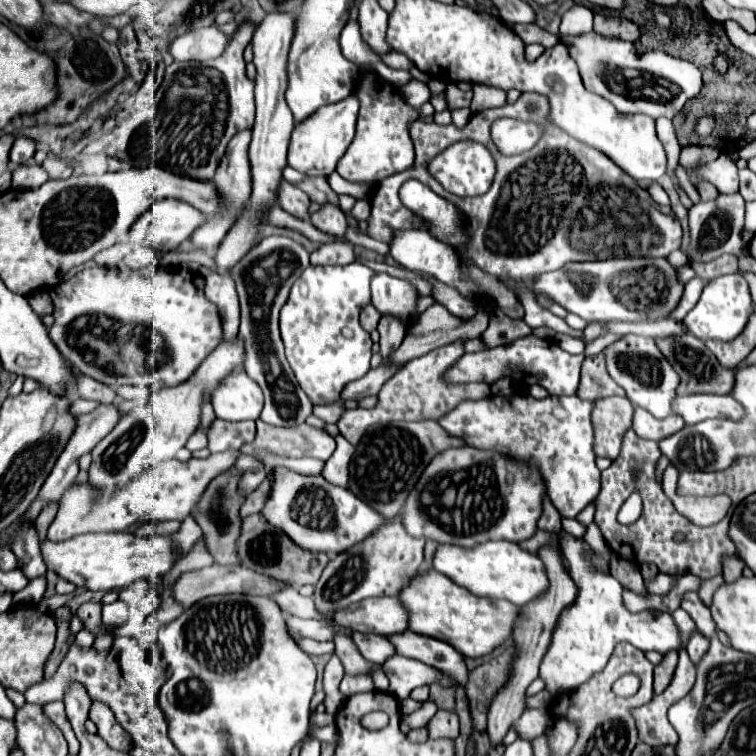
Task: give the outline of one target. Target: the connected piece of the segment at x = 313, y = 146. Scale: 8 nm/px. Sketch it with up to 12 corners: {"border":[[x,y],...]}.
{"border":[[356,92],[294,126],[288,164],[330,176],[354,138]]}

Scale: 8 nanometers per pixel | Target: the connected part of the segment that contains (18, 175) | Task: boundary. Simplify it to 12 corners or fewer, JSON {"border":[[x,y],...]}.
{"border":[[22,164],[12,172],[18,190],[40,188],[48,172],[38,164]]}

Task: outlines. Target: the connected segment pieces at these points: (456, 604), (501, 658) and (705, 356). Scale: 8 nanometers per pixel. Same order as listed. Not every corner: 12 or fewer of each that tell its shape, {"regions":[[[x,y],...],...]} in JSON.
{"regions":[[[436,570],[400,592],[412,632],[468,658],[512,636],[520,608]],[[512,646],[468,674],[464,690],[474,732],[506,682]],[[682,332],[656,338],[680,376],[678,394],[730,394],[722,368],[702,340]]]}

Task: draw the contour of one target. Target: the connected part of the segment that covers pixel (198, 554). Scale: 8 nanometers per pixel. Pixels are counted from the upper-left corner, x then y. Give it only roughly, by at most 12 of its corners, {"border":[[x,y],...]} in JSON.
{"border":[[204,537],[168,574],[167,586],[185,572],[214,563]]}

